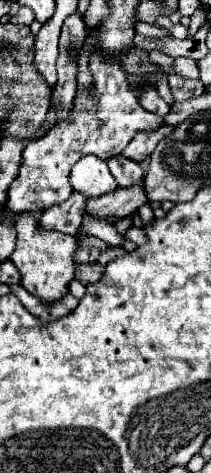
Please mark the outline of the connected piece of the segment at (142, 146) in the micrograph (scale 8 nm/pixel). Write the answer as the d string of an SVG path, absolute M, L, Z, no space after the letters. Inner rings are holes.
M162 125L158 131L154 133L138 133L134 137L134 141L130 141L130 145L122 151L122 155L126 159L132 159L136 163L148 159L152 155L152 151L156 149L158 141L162 141L162 137L168 137L172 133L172 127L170 125Z

